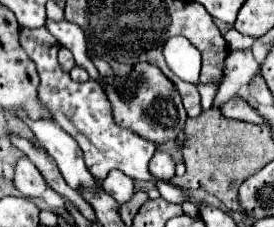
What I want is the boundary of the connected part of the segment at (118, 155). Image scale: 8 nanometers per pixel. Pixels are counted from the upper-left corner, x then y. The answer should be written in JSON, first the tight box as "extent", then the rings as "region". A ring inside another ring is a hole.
{"extent":[18,27,190,205],"region":[[[20,27],[18,33],[20,33],[20,45],[28,53],[28,57],[38,65],[38,75],[40,75],[38,99],[48,109],[54,123],[80,145],[86,167],[96,177],[96,181],[104,181],[112,169],[118,169],[132,179],[152,181],[158,187],[160,197],[168,203],[182,205],[182,203],[190,201],[188,193],[182,187],[178,187],[170,181],[160,181],[148,171],[148,161],[152,159],[152,155],[156,151],[156,145],[150,145],[150,141],[142,141],[142,137],[138,137],[136,133],[130,133],[128,129],[114,125],[110,101],[106,101],[106,93],[98,85],[98,81],[76,83],[70,79],[70,75],[66,71],[62,71],[62,67],[58,63],[58,49],[62,45],[54,39],[54,35],[48,33],[46,27],[40,27],[40,29]]]}

